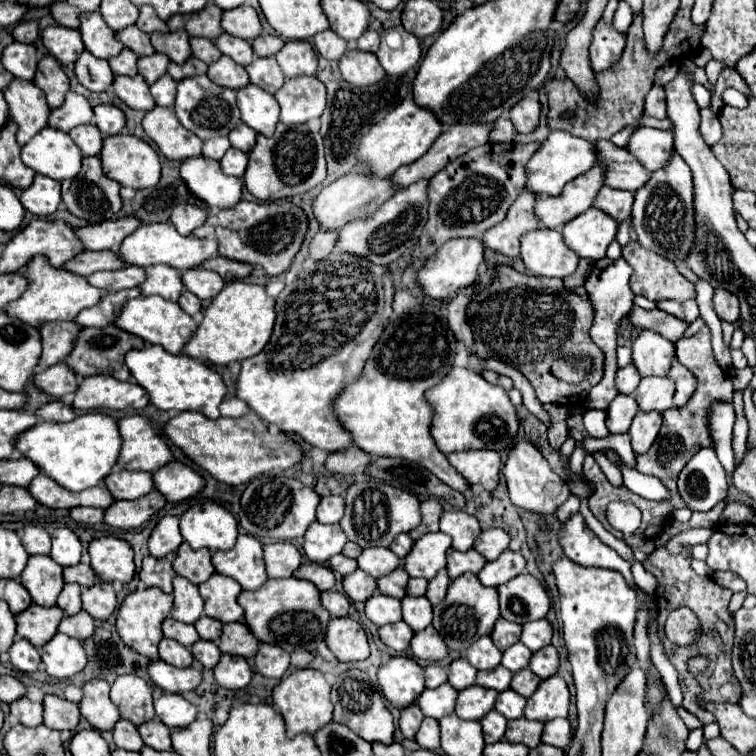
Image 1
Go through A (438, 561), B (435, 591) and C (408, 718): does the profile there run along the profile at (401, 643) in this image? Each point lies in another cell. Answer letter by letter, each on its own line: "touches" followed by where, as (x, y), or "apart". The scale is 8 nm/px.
A: apart
B: apart
C: apart

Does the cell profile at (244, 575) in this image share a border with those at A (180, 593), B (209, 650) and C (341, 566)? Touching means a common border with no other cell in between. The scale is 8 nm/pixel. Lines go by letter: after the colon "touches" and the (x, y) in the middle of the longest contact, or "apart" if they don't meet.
A: apart
B: apart
C: apart

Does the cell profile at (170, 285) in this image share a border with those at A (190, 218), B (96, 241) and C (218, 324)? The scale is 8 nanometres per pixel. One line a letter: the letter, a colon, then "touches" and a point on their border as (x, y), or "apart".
A: apart
B: apart
C: apart

